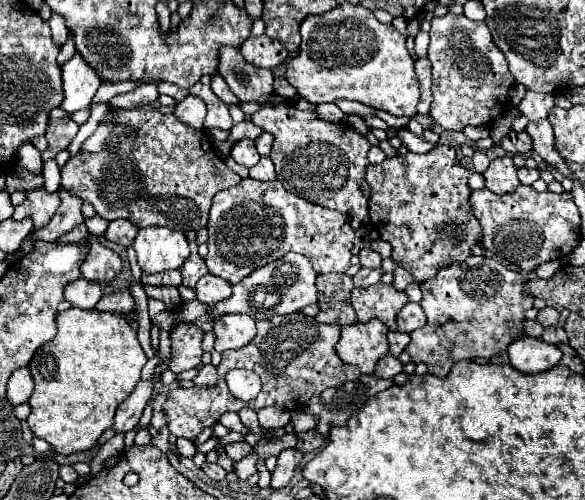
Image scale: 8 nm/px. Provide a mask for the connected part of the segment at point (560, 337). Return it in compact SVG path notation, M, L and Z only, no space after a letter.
M553 325L553 327L545 327L543 331L543 341L547 343L553 343L553 345L561 345L561 343L567 343L567 335L563 331L561 325Z

